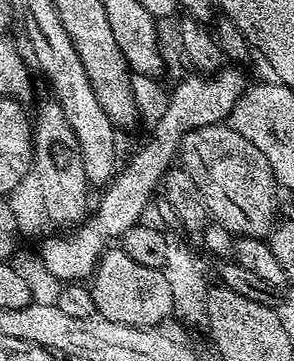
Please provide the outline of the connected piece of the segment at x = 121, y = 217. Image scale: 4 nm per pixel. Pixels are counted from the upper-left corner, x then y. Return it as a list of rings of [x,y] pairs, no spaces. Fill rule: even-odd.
[[[223,66],[222,70],[215,73],[215,75],[200,75],[197,73],[190,73],[187,79],[182,79],[174,87],[174,92],[165,100],[166,108],[153,120],[154,132],[150,135],[150,140],[147,141],[146,147],[142,147],[138,151],[138,156],[135,159],[130,159],[126,163],[126,168],[119,170],[115,174],[108,189],[103,193],[102,197],[97,200],[96,205],[102,209],[102,219],[106,219],[106,227],[98,227],[98,231],[102,231],[102,235],[106,235],[106,231],[119,231],[122,235],[129,227],[133,227],[135,223],[143,218],[142,214],[151,206],[152,200],[156,193],[154,190],[159,190],[160,184],[163,182],[167,171],[171,170],[173,159],[177,160],[180,155],[180,148],[182,146],[182,139],[185,135],[194,131],[198,127],[212,126],[214,124],[221,124],[229,113],[232,112],[233,106],[236,105],[238,98],[242,95],[248,87],[247,81],[242,80],[242,75],[238,71],[233,71],[233,66]]]

